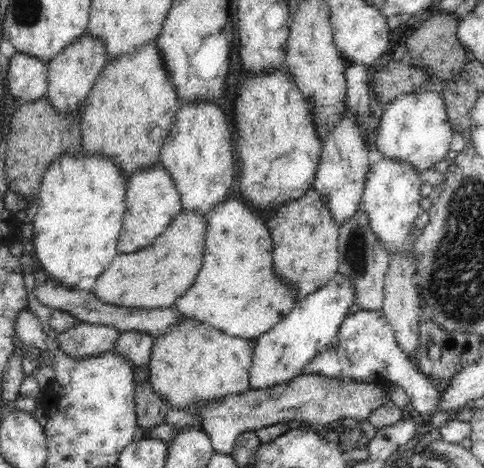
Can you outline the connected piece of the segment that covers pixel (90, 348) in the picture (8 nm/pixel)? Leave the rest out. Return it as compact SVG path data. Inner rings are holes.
M77 322L58 333L57 343L67 357L96 357L113 349L120 334L108 325Z

